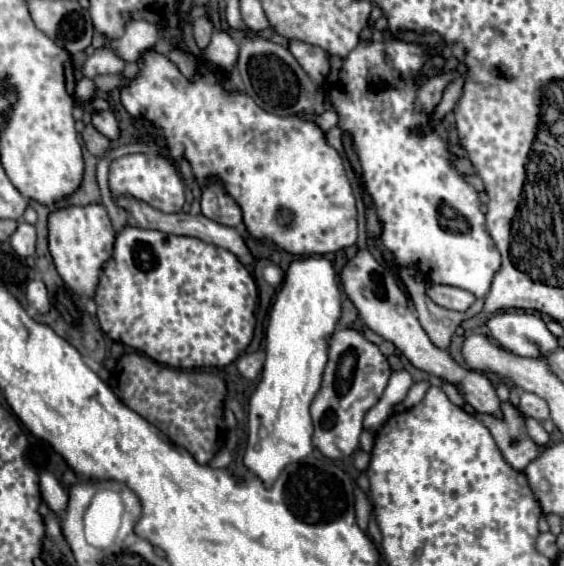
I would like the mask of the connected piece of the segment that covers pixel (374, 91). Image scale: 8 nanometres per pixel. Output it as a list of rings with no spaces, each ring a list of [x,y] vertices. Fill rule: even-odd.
[[[389,39],[385,43],[359,43],[345,59],[331,57],[331,73],[327,77],[325,91],[341,117],[341,129],[353,135],[359,161],[363,163],[367,189],[383,223],[381,239],[385,249],[395,253],[401,265],[415,267],[429,281],[465,289],[477,299],[483,299],[489,293],[493,275],[501,267],[501,255],[497,253],[497,247],[485,229],[485,215],[479,209],[481,201],[477,191],[451,165],[451,155],[445,143],[449,121],[445,119],[425,137],[415,133],[415,125],[427,121],[425,113],[413,111],[417,81],[411,77],[423,67],[423,61],[425,47],[403,43],[401,39]]]

